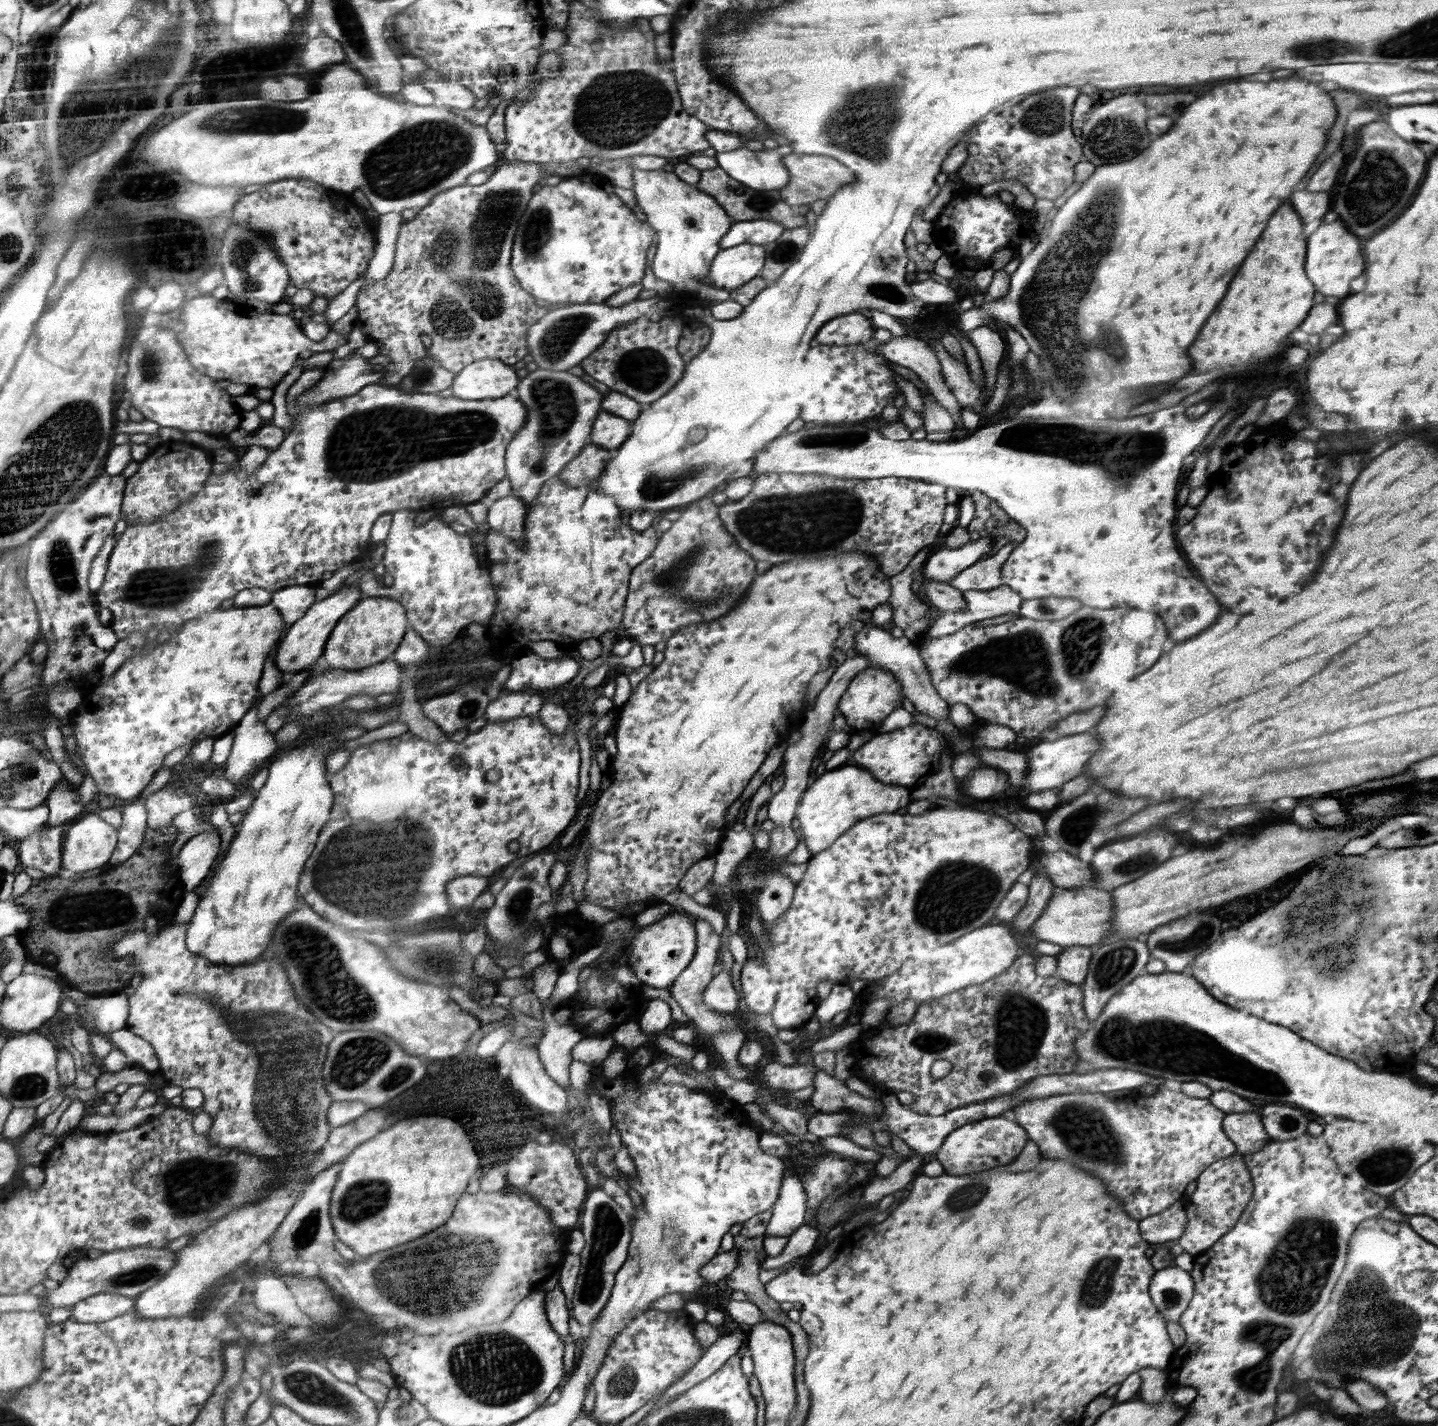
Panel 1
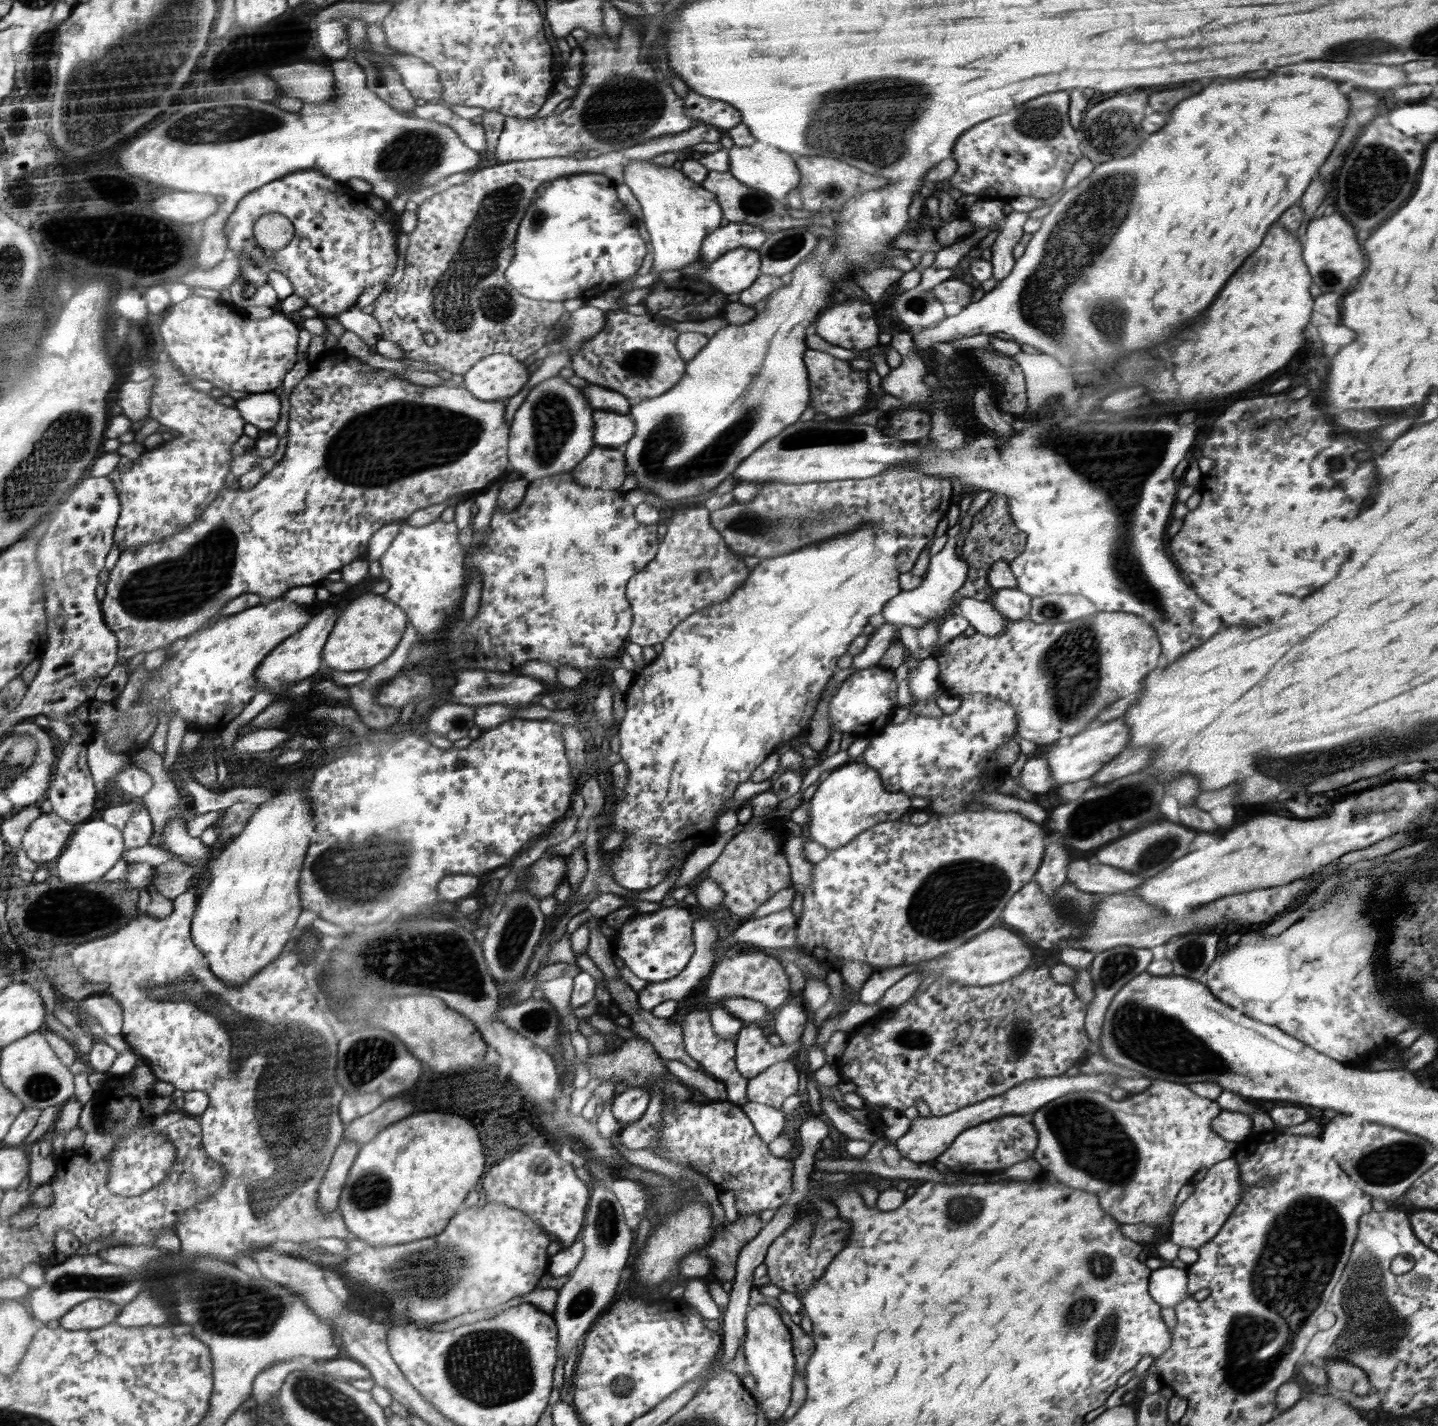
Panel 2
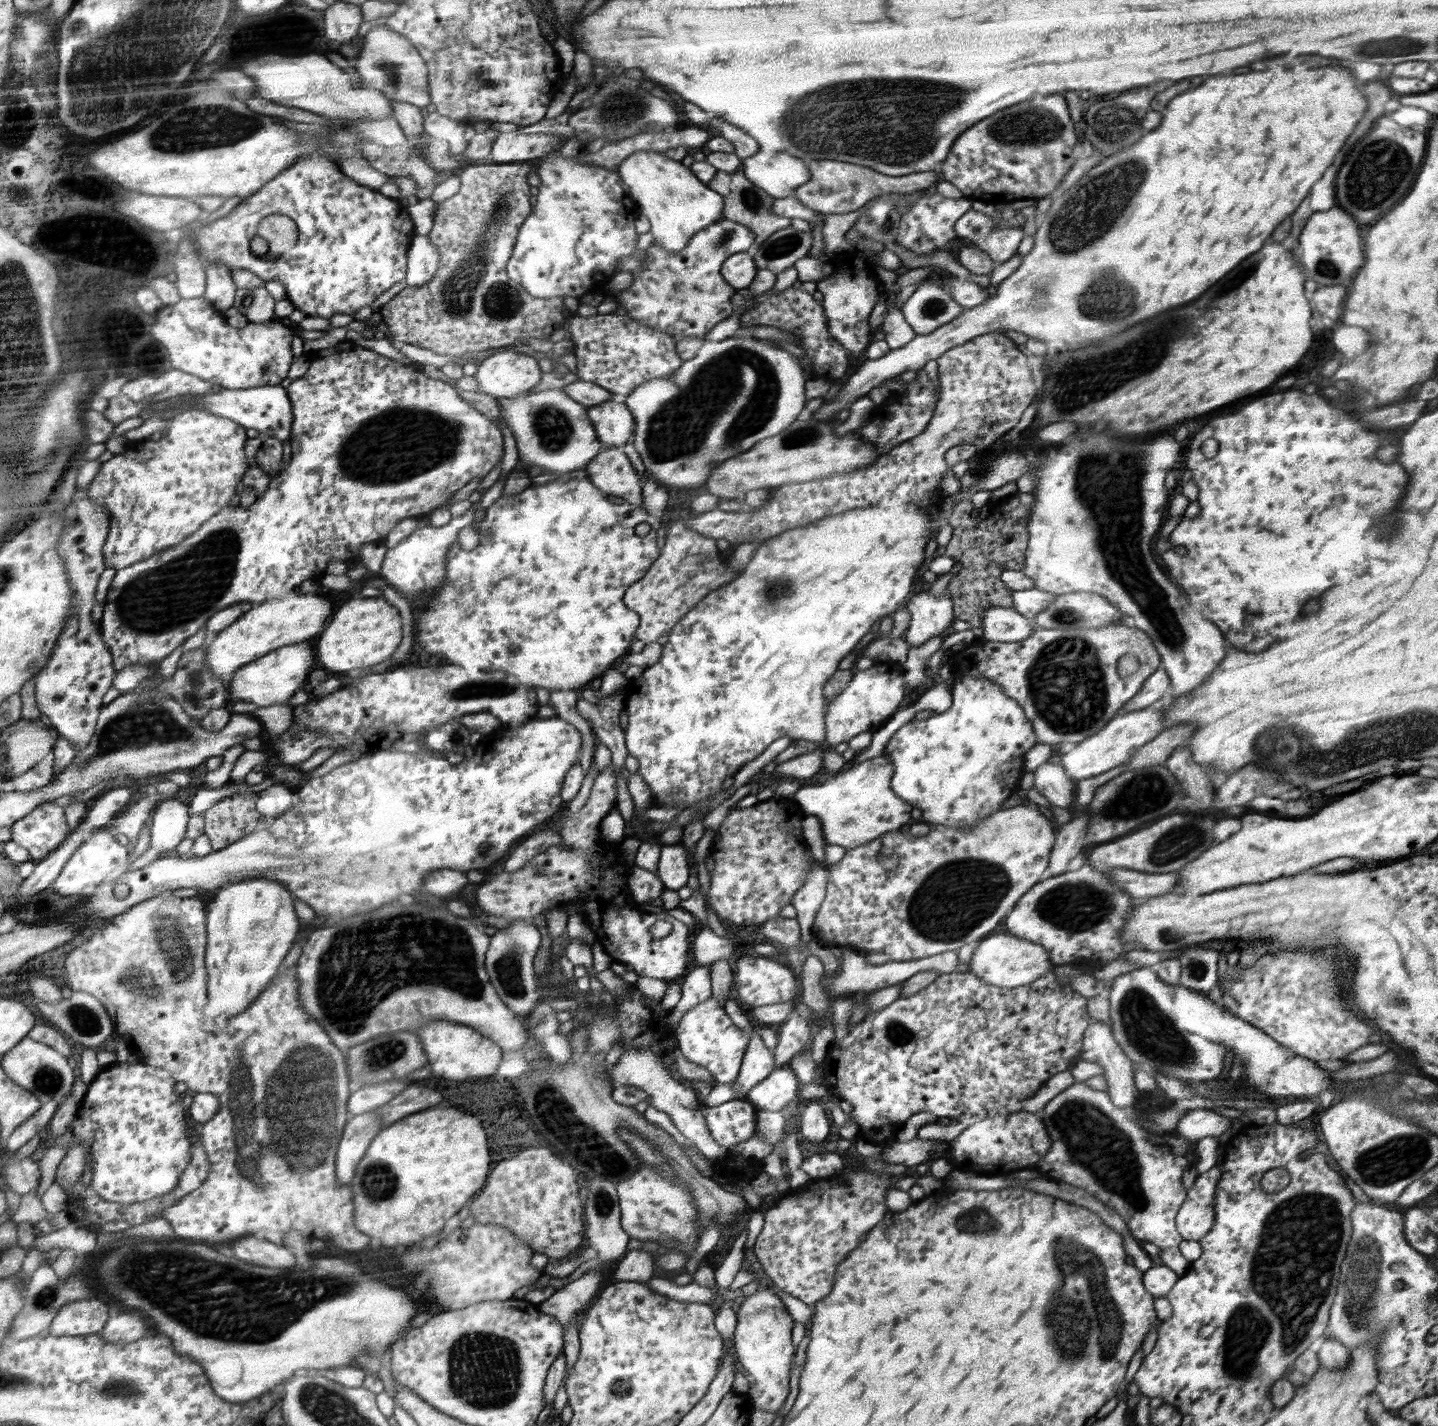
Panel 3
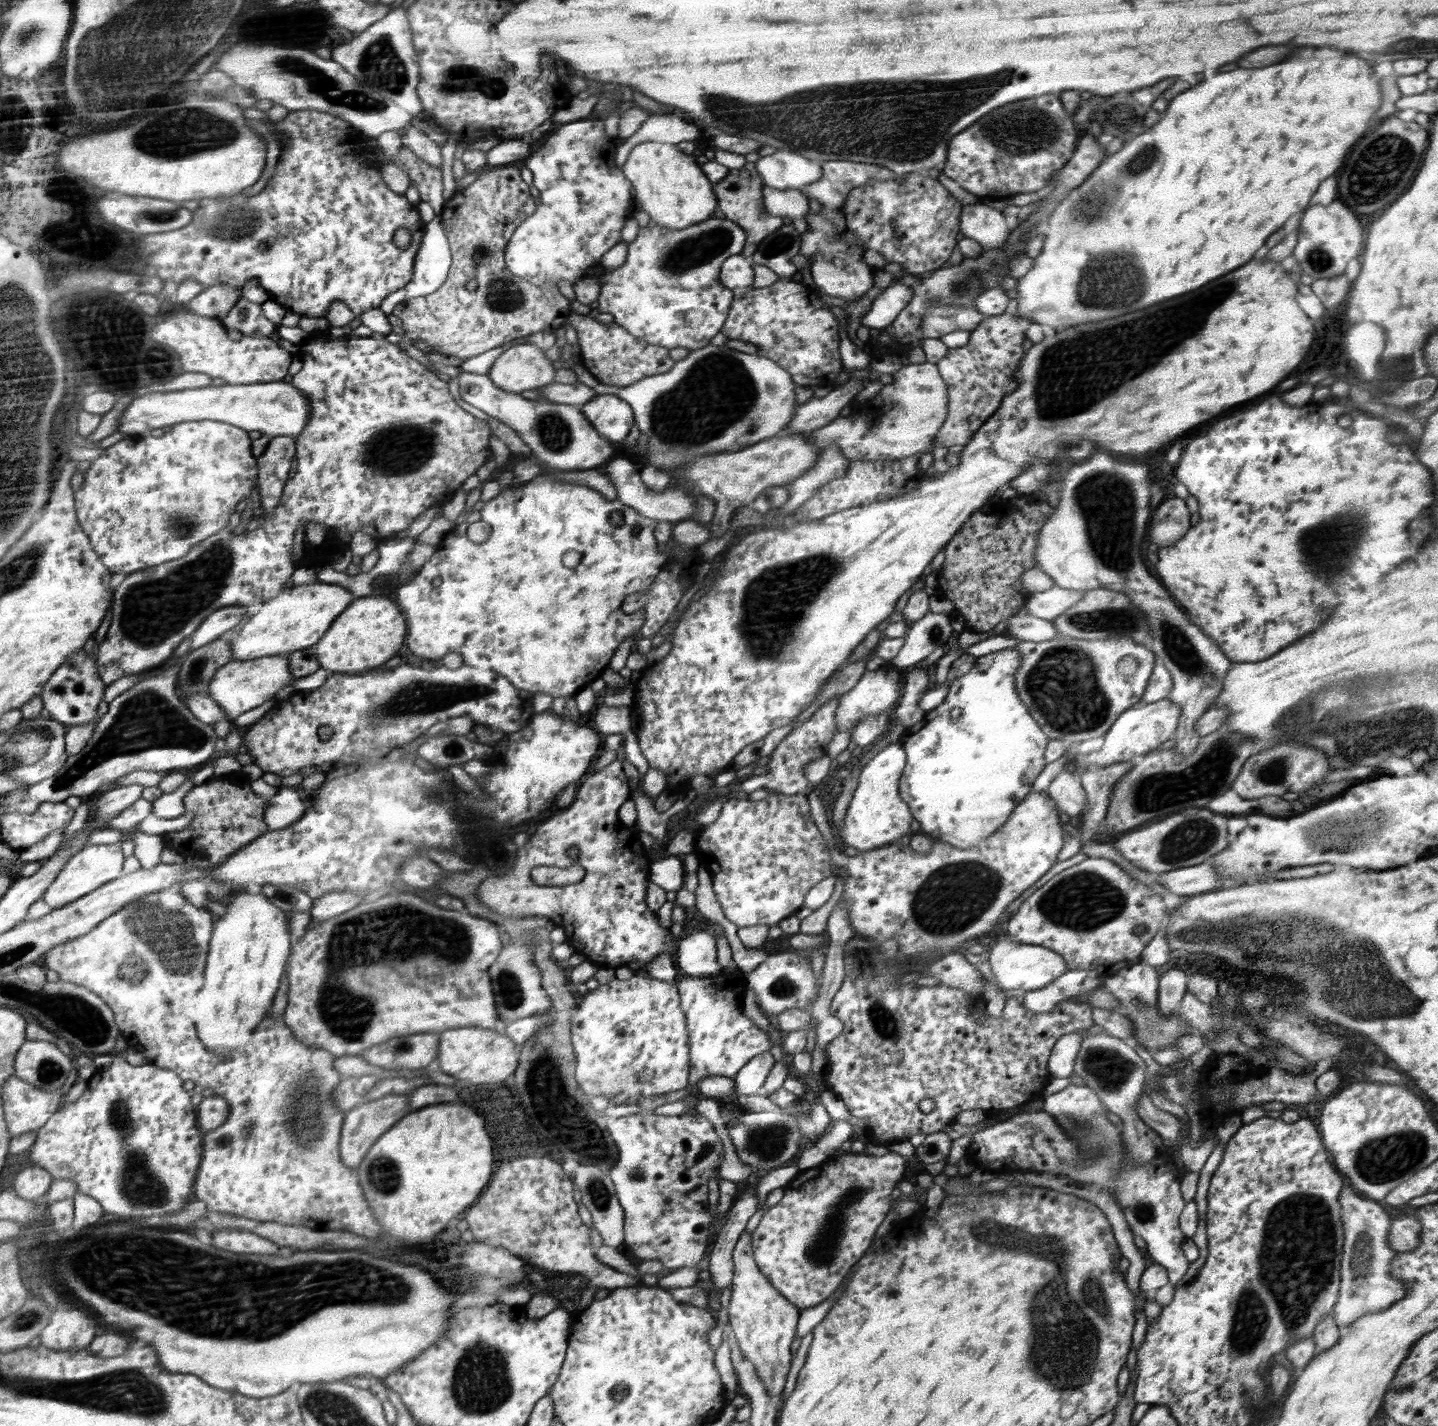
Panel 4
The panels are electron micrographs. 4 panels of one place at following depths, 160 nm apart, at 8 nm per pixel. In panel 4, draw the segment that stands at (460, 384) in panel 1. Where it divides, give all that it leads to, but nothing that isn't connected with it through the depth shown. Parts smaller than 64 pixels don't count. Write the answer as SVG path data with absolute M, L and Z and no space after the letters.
M520 343L507 346L487 376L502 390L520 393L542 384L550 385L554 374L556 370L544 351L532 344Z

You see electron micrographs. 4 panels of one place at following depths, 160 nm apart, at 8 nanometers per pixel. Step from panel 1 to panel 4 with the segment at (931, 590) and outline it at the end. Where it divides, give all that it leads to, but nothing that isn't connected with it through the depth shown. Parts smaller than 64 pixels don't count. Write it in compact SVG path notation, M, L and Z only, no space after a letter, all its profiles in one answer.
M1030 613L1021 617L1013 616L1004 631L1004 635L1026 642L1044 642L1056 638L1058 634L1052 621L1038 618Z

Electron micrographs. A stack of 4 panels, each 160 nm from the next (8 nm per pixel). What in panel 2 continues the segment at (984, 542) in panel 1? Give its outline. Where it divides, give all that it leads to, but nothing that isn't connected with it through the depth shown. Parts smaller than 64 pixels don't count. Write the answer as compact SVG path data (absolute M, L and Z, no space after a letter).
M952 532L945 546L935 556L930 558L930 563L926 574L922 577L922 583L915 589L904 591L885 605L882 616L886 623L901 626L902 624L912 625L914 628L922 628L924 624L931 620L940 622L948 608L953 605L955 593L963 588L967 577L967 564L964 557L956 554L957 541L961 536L957 532Z

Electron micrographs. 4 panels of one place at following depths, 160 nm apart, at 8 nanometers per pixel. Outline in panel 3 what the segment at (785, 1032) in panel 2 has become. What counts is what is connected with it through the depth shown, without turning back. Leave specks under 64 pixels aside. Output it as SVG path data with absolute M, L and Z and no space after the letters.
M793 1012L790 1018L780 1025L777 1034L778 1042L776 1048L773 1049L775 1068L787 1066L805 1048L811 1038L808 1021L797 1012Z

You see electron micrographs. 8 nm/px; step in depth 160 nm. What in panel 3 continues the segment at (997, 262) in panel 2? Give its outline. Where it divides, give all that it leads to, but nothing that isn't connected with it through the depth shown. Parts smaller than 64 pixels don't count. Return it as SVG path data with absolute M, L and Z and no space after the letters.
M973 208L955 222L954 232L987 252L993 261L1001 263L1014 256L1024 238L1020 228L998 228L992 217Z

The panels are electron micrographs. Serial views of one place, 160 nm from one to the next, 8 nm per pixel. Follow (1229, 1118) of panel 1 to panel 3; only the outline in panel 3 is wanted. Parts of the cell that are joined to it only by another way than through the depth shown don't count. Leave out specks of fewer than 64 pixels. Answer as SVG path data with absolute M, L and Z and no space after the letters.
M1191 1109L1185 1112L1175 1127L1175 1132L1190 1140L1200 1140L1205 1136L1218 1138L1230 1128L1232 1119L1218 1115L1208 1109Z

